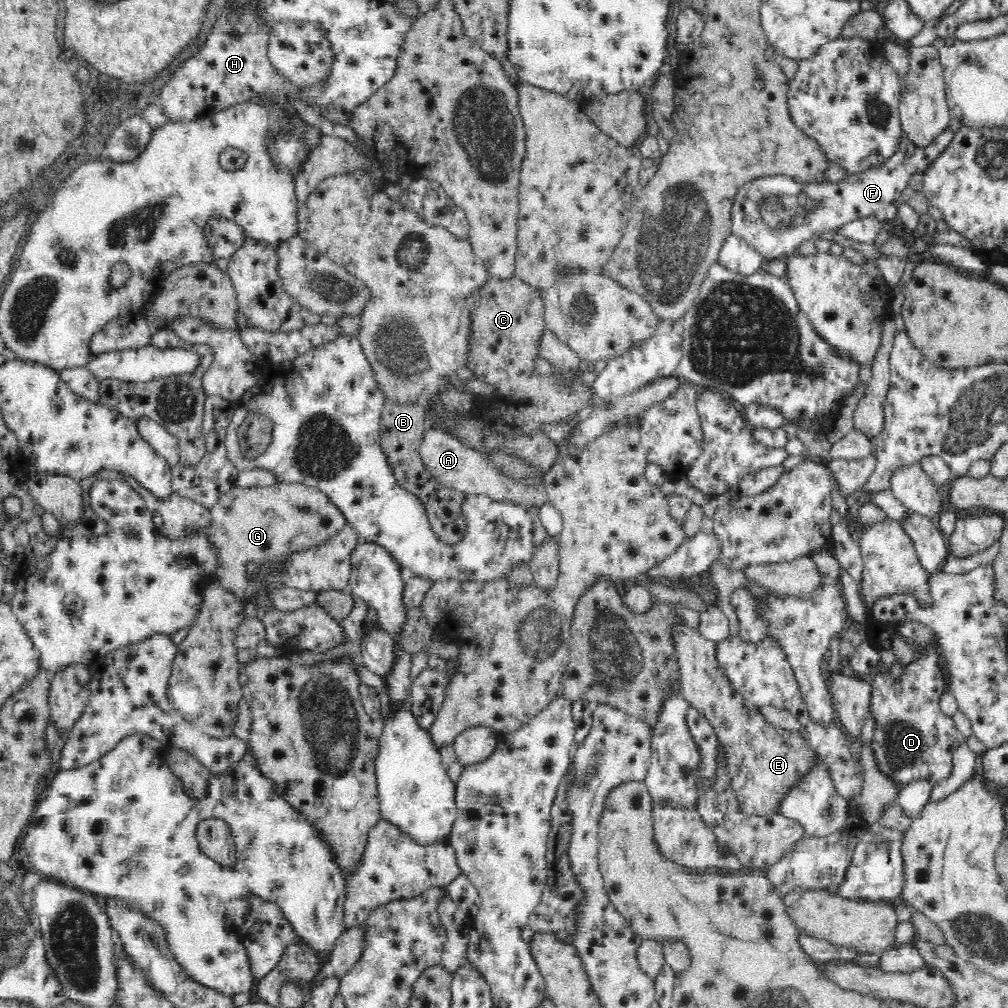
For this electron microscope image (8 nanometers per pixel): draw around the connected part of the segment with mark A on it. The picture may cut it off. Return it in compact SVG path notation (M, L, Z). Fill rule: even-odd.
M427 428L419 446L421 461L426 466L430 476L439 483L459 490L462 493L486 493L492 499L508 499L524 505L536 505L548 501L545 485L542 482L527 482L527 480L512 480L499 474L492 463L484 458L478 450L464 444L451 434L436 429Z

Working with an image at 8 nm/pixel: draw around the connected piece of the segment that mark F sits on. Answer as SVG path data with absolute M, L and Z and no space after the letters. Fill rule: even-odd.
M947 128L927 145L918 145L908 139L902 130L899 147L882 164L849 174L846 180L816 183L815 228L839 229L852 220L866 216L879 218L884 224L892 223L897 218L901 192L907 187L909 177L916 172L924 173L925 168L950 142L953 134L954 131Z

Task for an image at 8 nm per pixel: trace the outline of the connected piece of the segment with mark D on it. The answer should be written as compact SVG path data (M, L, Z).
M933 650L930 654L922 654L918 662L899 672L899 680L894 681L885 669L880 668L876 676L870 677L872 698L870 710L876 717L876 730L871 740L878 765L888 776L892 775L900 784L908 784L913 780L928 777L932 783L945 779L951 771L952 759L956 748L967 740L955 727L953 717L944 714L939 707L939 698L946 690L942 674L937 670L937 656Z

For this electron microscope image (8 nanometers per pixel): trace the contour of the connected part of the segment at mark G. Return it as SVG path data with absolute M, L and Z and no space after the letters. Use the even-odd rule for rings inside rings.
M278 481L273 485L232 485L210 507L212 515L209 525L209 536L220 551L220 568L216 570L216 580L226 589L232 589L242 599L251 598L253 590L259 582L253 580L246 571L247 564L252 561L279 561L289 552L296 549L322 544L334 534L338 534L347 523L346 517L336 506L336 503L320 488L312 488L300 482Z

